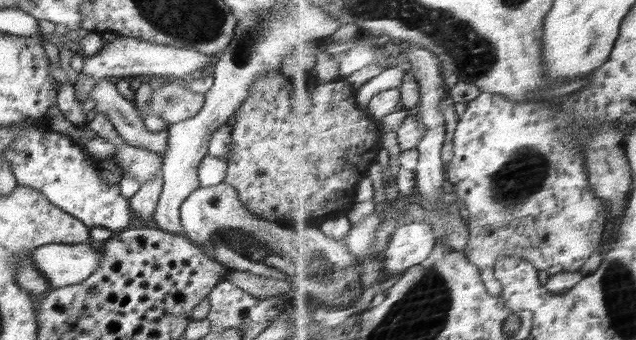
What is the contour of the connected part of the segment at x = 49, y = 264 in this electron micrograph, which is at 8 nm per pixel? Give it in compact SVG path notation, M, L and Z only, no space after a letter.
M93 242L57 243L37 247L31 253L31 260L47 278L51 288L60 288L85 281L99 267L101 254Z

